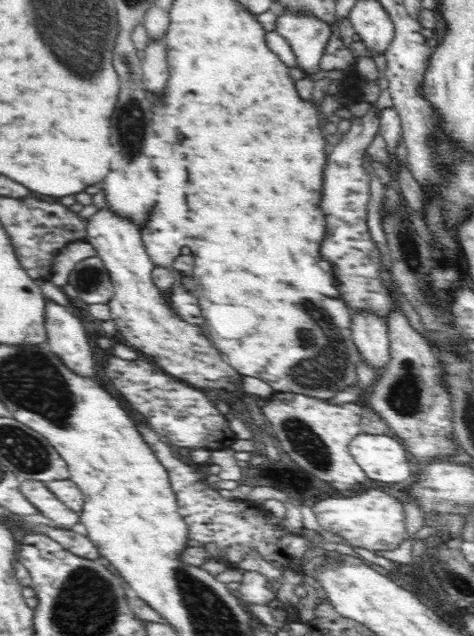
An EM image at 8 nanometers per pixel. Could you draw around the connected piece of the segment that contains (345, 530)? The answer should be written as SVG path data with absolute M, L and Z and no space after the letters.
M371 489L355 495L331 496L319 500L312 508L323 530L331 531L346 541L346 545L363 547L369 551L393 551L405 537L403 505L399 497L389 497L381 489Z

